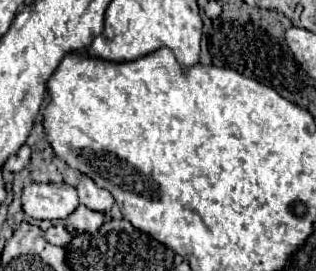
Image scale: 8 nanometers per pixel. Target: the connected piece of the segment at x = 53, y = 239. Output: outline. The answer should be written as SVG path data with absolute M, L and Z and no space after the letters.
M51 225L51 227L47 227L43 233L45 233L45 239L47 239L51 245L59 245L59 247L67 245L67 243L73 239L73 235L67 233L63 225Z

